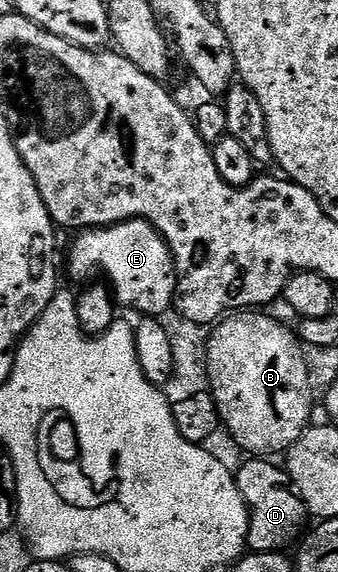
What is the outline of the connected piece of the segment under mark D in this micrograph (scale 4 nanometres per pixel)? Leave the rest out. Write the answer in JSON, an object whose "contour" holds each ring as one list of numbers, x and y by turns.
{"contour":[[253,456,246,459,235,472,237,487,250,508,246,545,252,553,282,551,285,545,304,533,305,522,309,520,308,507,300,495,283,487,288,485,288,473,271,462,274,461]]}

